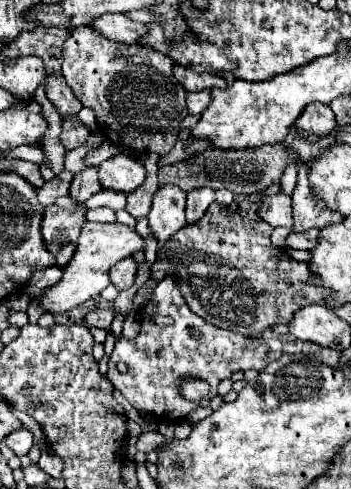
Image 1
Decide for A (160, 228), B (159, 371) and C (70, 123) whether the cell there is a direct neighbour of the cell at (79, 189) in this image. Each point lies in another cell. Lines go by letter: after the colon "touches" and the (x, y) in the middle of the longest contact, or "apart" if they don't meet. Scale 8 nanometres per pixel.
A: apart
B: apart
C: apart

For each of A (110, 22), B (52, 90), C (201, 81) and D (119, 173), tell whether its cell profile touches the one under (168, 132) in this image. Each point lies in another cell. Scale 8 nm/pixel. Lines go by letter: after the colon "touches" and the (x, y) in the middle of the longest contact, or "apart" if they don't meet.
A: touches (111, 39)
B: touches (71, 89)
C: touches (177, 80)
D: touches (128, 152)

